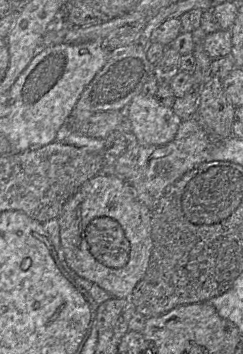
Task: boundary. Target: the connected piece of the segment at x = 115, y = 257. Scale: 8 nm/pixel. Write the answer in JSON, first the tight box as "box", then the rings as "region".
{"box":[57,173,153,299],"region":[[[100,173],[85,182],[63,205],[57,218],[60,229],[60,242],[64,252],[64,260],[68,267],[78,276],[95,283],[100,288],[112,295],[112,298],[130,299],[130,296],[138,284],[145,276],[152,254],[153,240],[151,237],[151,210],[138,200],[134,189],[121,177],[114,173]]]}

